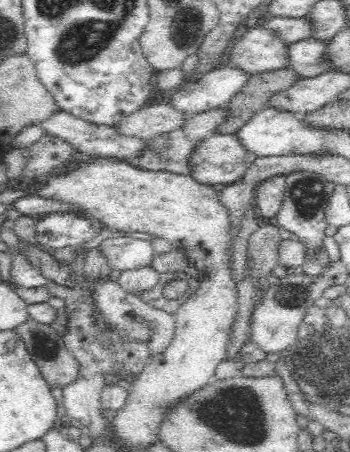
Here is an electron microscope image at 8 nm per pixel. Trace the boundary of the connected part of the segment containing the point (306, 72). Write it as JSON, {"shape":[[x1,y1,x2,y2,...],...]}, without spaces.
{"shape":[[310,38,299,40,284,48,285,68,292,70,297,78,311,78,328,71,324,57,324,42]]}

